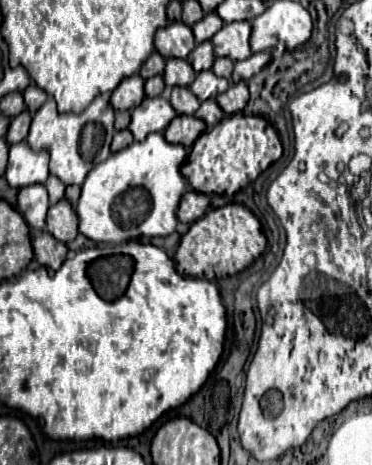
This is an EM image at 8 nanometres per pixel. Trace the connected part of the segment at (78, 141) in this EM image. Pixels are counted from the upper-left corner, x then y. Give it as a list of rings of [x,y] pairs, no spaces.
[[[99,95],[81,113],[59,113],[55,99],[47,97],[45,105],[33,115],[27,143],[33,151],[47,151],[51,155],[51,175],[59,177],[65,185],[81,185],[85,175],[111,155],[109,145],[113,131],[113,109],[109,107],[109,97]]]

